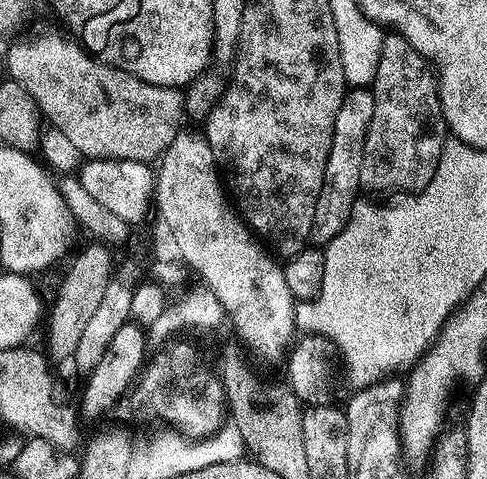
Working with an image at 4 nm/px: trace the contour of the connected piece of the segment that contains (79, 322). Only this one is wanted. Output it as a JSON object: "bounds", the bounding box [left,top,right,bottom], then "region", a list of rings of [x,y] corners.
{"bounds":[49,242,117,359],"region":[[[91,242],[88,248],[80,250],[79,257],[72,262],[71,269],[63,280],[49,320],[49,348],[54,359],[70,359],[74,355],[81,334],[85,331],[85,324],[99,309],[104,291],[117,267],[117,259],[109,249],[111,248],[106,243]]]}

